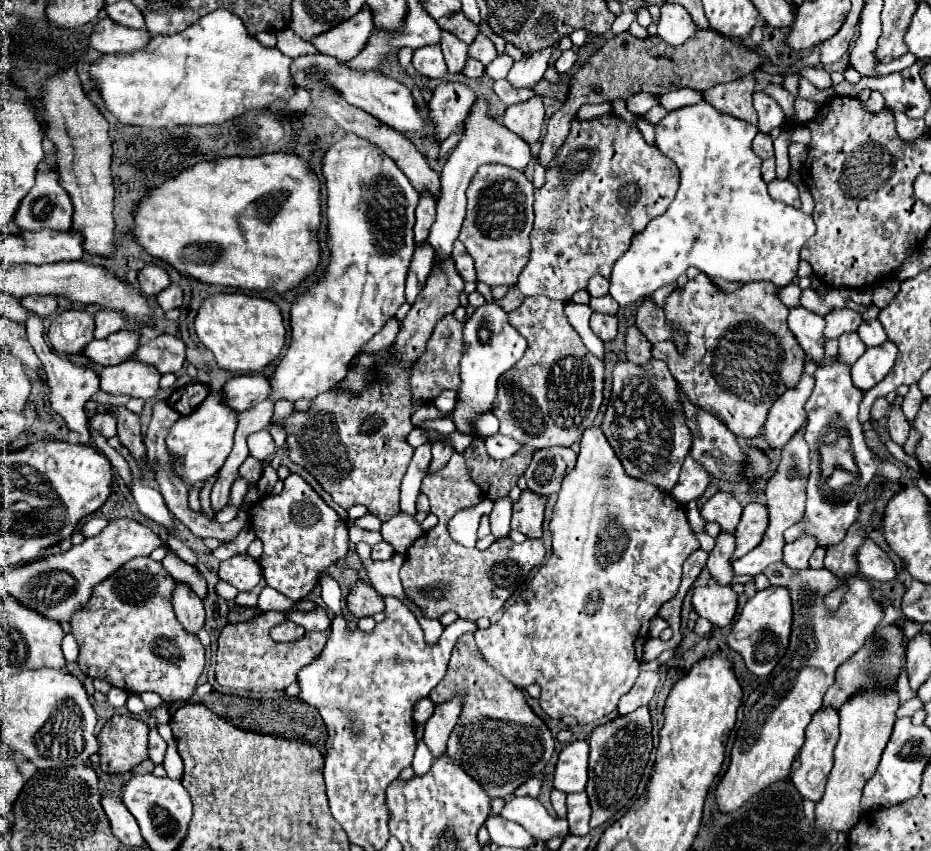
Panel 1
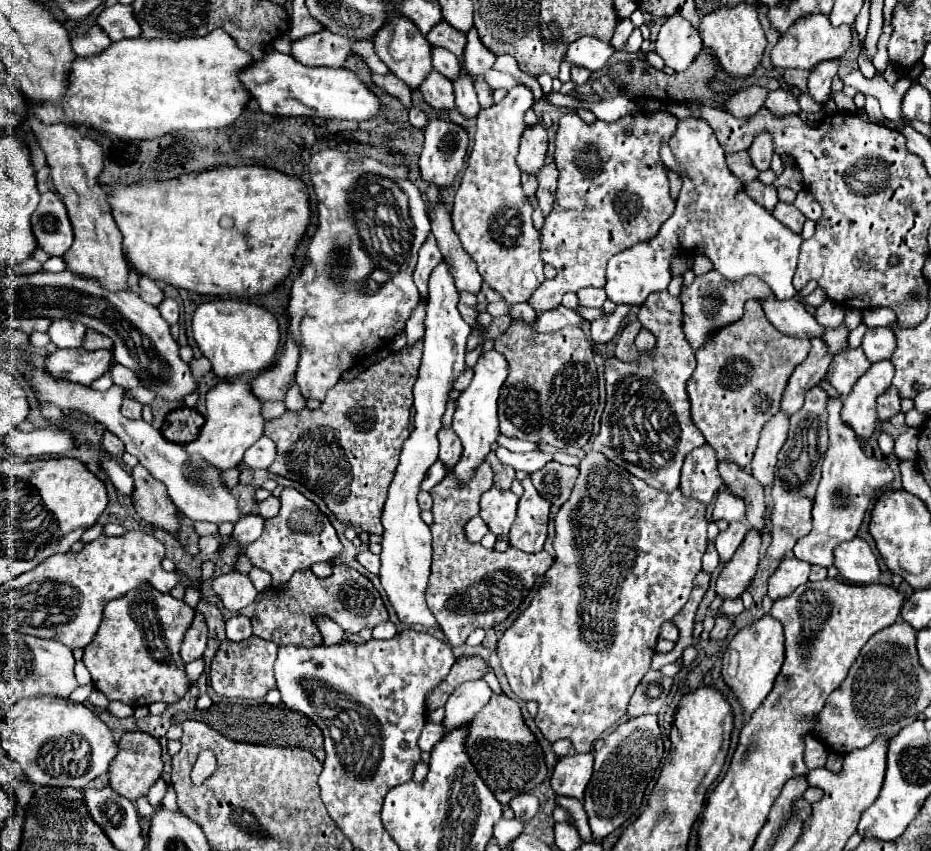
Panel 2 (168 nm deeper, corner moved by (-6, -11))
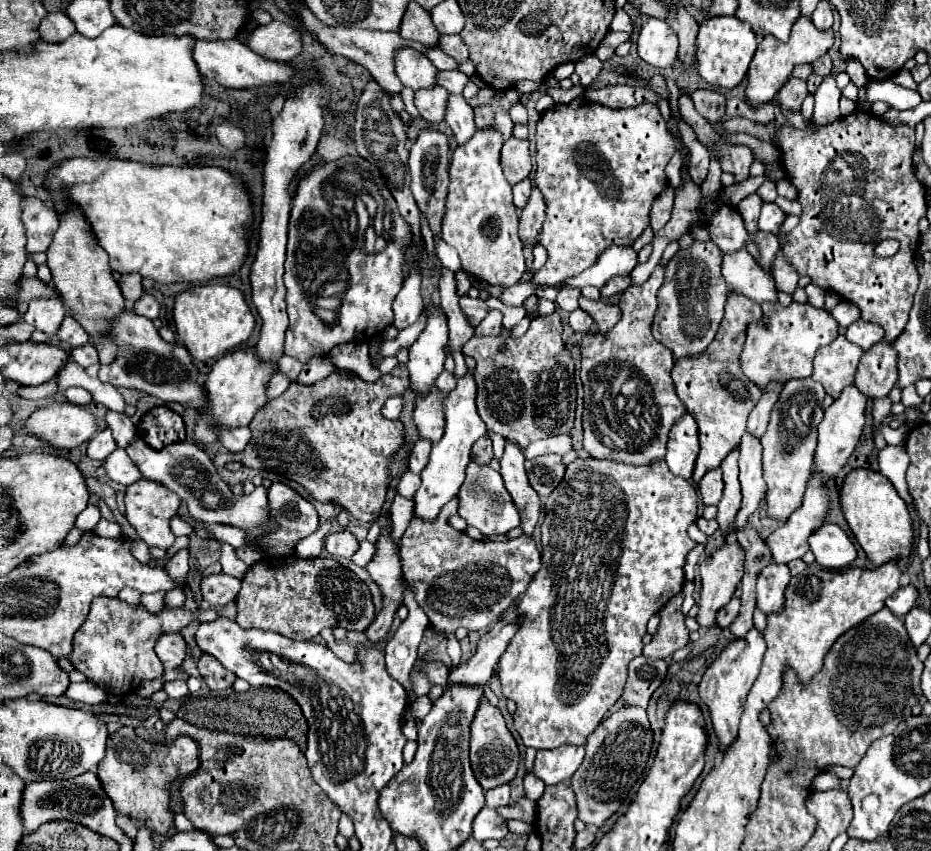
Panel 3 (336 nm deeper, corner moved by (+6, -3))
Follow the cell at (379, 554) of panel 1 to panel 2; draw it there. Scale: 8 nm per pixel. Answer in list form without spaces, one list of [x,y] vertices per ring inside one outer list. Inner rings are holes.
[[[360,551],[358,561],[360,561],[360,565],[364,565],[364,569],[368,569],[368,573],[378,575],[378,569],[380,569],[380,557],[378,555],[374,555],[370,551]]]

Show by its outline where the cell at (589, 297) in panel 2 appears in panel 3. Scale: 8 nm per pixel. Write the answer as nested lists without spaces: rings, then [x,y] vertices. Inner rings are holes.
[[[562,287],[558,291],[558,297],[556,297],[556,305],[564,311],[574,311],[578,309],[578,297],[580,297],[580,289],[574,289],[574,287]]]

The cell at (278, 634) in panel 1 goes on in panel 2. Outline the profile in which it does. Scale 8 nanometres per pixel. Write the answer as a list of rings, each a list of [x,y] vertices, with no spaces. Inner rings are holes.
[[[334,565],[334,573],[328,579],[318,579],[310,569],[298,571],[282,593],[274,589],[264,593],[264,599],[256,605],[252,617],[254,635],[274,641],[276,645],[314,647],[322,643],[322,635],[312,623],[314,615],[330,617],[348,633],[360,633],[366,627],[374,629],[378,623],[388,621],[388,611],[372,581],[356,569],[350,569],[346,565]]]

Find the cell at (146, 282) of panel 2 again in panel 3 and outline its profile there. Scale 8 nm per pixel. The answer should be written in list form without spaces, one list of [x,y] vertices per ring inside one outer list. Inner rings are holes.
[[[128,273],[128,275],[122,275],[120,281],[118,281],[120,289],[122,289],[122,295],[126,299],[128,305],[132,305],[134,301],[138,301],[144,293],[142,289],[142,277],[138,273]]]

